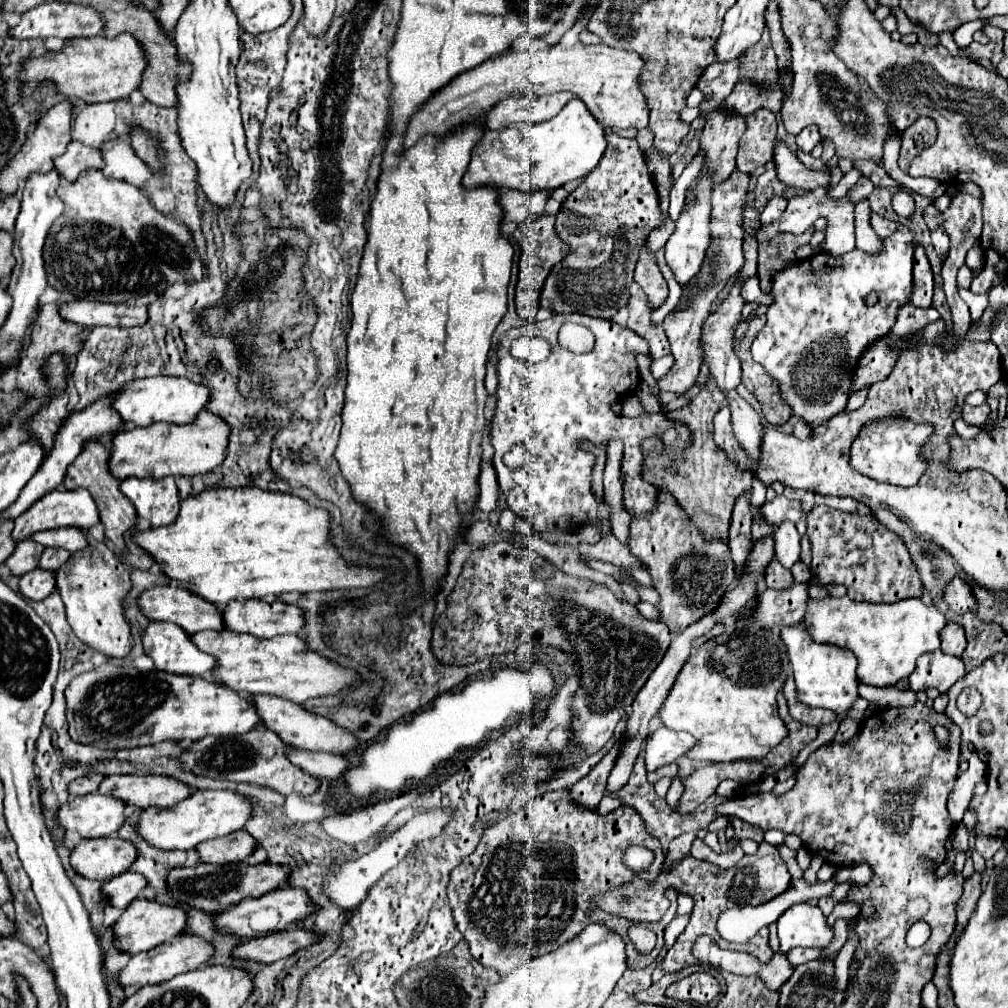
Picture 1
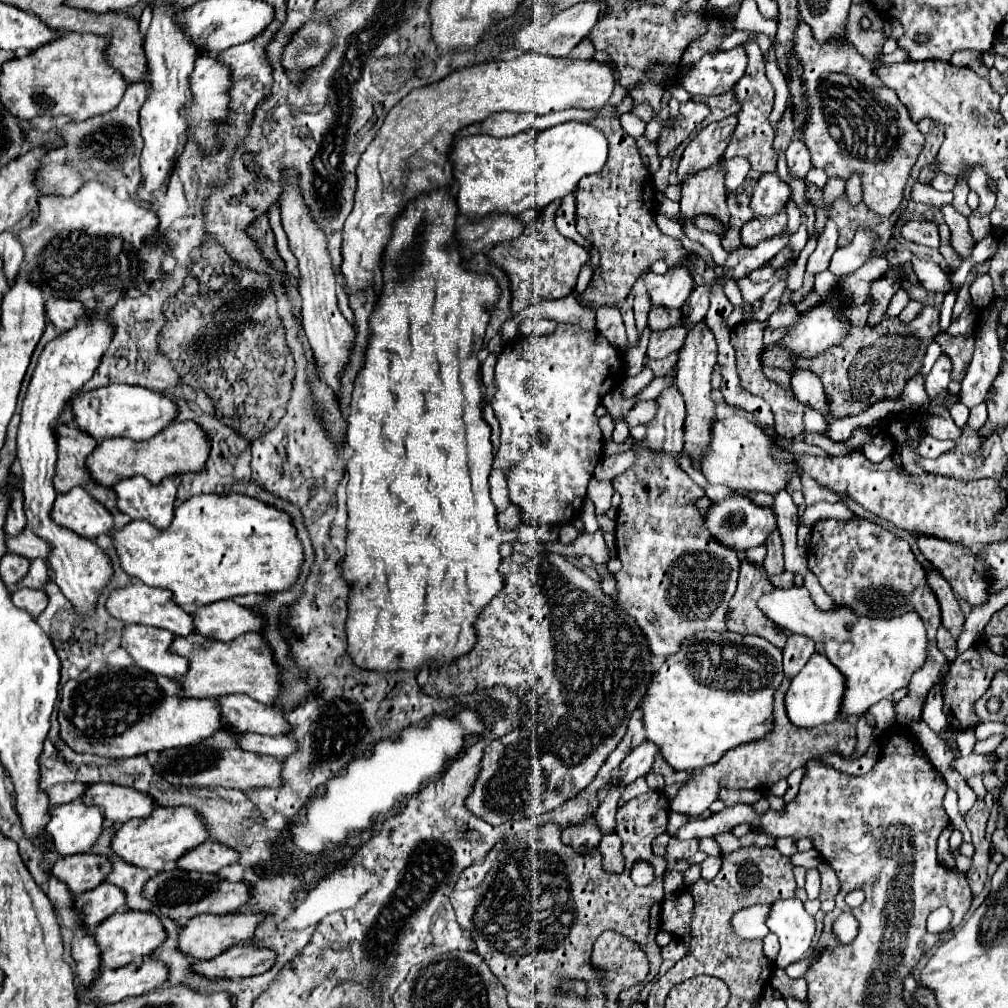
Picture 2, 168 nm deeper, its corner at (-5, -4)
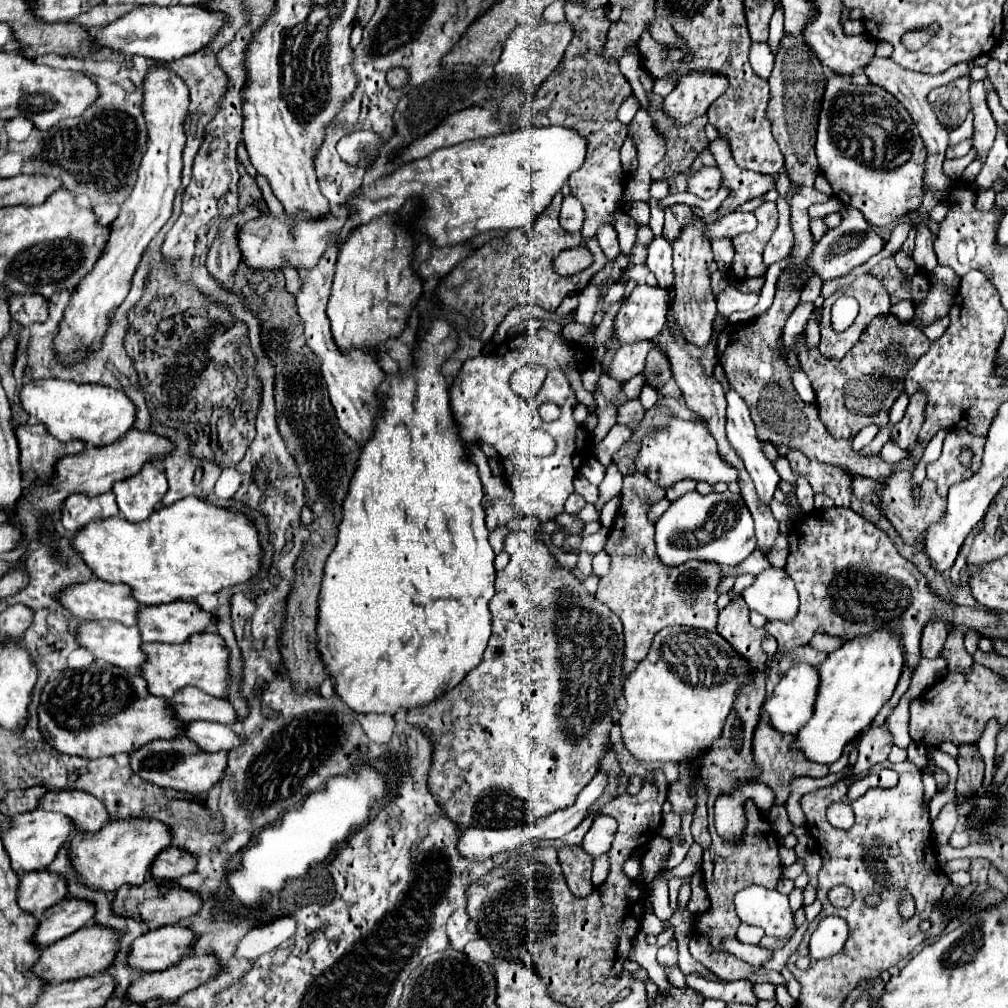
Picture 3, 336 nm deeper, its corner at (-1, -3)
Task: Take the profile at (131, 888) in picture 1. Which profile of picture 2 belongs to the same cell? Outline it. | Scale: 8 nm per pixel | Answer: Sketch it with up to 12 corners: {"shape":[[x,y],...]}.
{"shape":[[108,883],[74,899],[86,929],[98,927],[124,905]]}

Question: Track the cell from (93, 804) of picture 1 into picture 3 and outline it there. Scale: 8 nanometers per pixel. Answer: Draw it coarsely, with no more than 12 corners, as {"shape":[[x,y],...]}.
{"shape":[[44,808],[14,816],[2,842],[12,868],[44,870],[74,822]]}

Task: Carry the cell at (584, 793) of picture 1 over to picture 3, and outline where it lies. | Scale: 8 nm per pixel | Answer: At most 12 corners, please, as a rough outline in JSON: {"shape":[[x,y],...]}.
{"shape":[[578,846],[558,852],[568,888],[592,892],[592,856]]}

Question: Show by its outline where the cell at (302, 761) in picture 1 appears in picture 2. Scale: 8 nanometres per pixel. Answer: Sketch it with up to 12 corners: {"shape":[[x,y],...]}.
{"shape":[[238,733],[244,751],[288,757],[296,751],[290,737]]}

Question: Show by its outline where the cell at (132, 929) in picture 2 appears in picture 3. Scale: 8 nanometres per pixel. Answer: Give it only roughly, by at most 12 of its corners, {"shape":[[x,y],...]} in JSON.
{"shape":[[86,926],[46,946],[34,972],[48,984],[98,974],[122,932]]}

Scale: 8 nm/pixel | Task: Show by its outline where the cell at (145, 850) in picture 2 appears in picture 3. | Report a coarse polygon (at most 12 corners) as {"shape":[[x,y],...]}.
{"shape":[[126,818],[72,836],[84,884],[142,884],[168,824]]}

